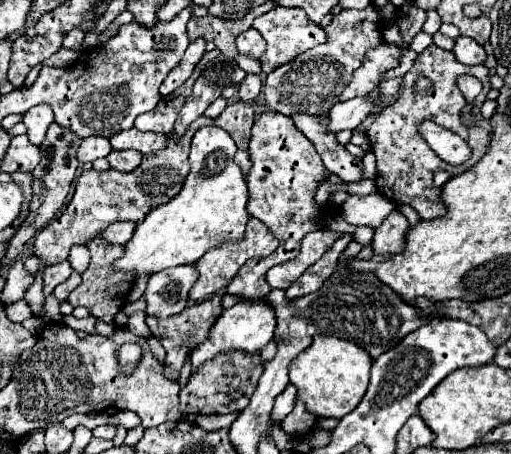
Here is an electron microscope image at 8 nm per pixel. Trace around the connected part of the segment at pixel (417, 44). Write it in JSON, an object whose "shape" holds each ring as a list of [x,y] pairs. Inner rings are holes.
{"shape":[[[420,31],[412,40],[410,49],[417,54],[421,54],[429,45],[433,43],[432,36]]]}

